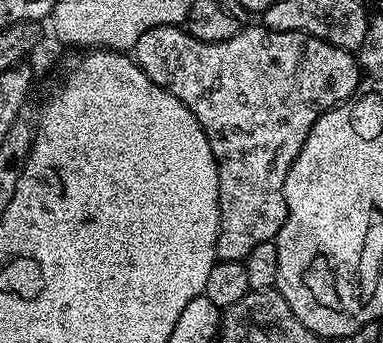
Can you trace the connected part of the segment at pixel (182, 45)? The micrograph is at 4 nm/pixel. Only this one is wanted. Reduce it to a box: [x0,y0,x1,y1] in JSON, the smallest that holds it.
[133,24,361,261]

